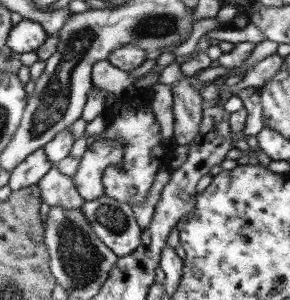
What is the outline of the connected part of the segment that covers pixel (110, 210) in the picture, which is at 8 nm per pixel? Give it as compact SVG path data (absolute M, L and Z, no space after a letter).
M102 195L95 200L87 201L81 208L86 213L87 219L94 227L96 234L119 256L132 254L142 242L143 228L139 225L133 206L119 202L115 198Z

